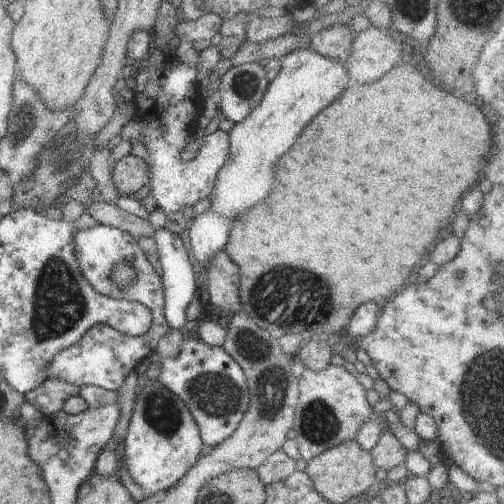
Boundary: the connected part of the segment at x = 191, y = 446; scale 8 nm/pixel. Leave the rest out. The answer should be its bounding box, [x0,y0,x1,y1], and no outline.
[125,380,206,493]

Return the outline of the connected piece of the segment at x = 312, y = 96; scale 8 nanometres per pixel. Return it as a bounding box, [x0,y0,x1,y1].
[211,47,350,224]

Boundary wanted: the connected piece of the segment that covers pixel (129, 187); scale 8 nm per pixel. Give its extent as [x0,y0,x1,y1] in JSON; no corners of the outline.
[113,155,148,197]

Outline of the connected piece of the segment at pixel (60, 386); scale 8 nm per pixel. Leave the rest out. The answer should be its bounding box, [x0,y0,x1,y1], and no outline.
[23,379,78,417]

